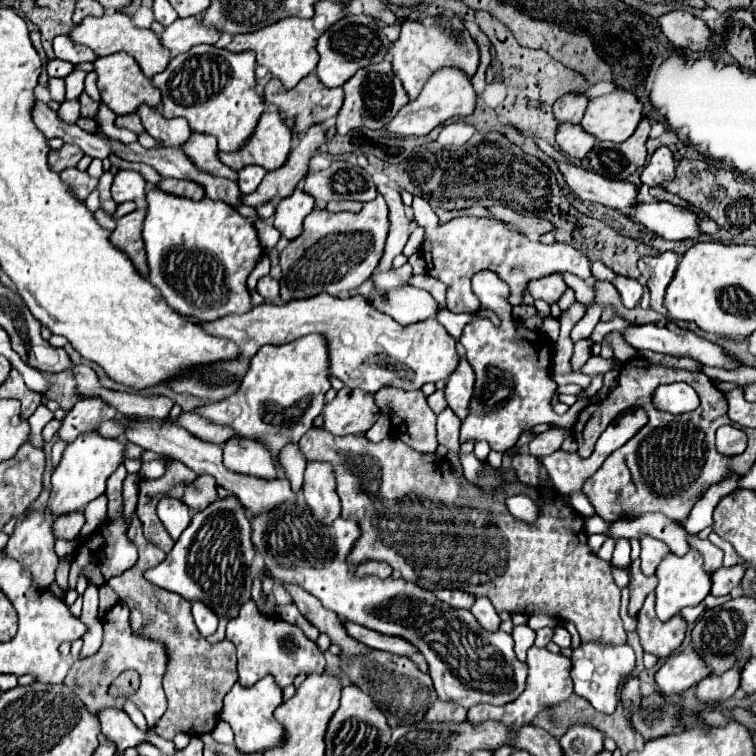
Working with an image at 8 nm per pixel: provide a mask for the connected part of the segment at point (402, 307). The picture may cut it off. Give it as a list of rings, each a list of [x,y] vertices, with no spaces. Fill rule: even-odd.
[[[404,287],[390,293],[372,289],[368,299],[376,309],[394,317],[400,325],[424,321],[428,317],[434,317],[438,311],[438,303],[432,299],[432,295],[416,287]]]

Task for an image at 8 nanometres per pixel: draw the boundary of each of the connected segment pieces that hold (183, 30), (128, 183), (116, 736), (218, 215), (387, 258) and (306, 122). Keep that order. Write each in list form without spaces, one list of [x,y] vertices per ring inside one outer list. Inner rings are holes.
[[[186,17],[186,19],[176,19],[172,25],[166,27],[164,33],[160,35],[160,43],[174,57],[190,51],[194,45],[200,45],[200,43],[214,45],[218,37],[220,37],[220,31],[204,27],[198,17]]]
[[[118,171],[112,183],[112,199],[120,205],[124,201],[138,201],[144,197],[146,181],[138,171]]]
[[[104,709],[98,713],[98,719],[100,719],[100,725],[102,725],[102,733],[108,741],[116,743],[116,747],[120,751],[128,749],[128,747],[134,747],[138,745],[140,741],[150,741],[152,745],[156,745],[162,753],[166,755],[174,755],[178,753],[176,745],[172,741],[162,741],[160,743],[160,737],[158,735],[148,735],[144,731],[140,731],[132,719],[124,713],[124,711],[118,711],[118,709]]]
[[[148,185],[146,189],[148,213],[144,219],[144,245],[150,275],[148,281],[160,289],[166,303],[186,317],[194,317],[200,321],[214,321],[232,313],[246,313],[250,305],[250,295],[246,287],[246,279],[262,257],[262,247],[258,241],[256,227],[250,219],[242,217],[232,205],[222,201],[212,201],[204,197],[202,201],[194,201],[188,197],[174,197],[170,193],[162,193],[156,185]]]
[[[380,185],[380,195],[384,195],[388,209],[390,209],[390,233],[386,239],[386,249],[382,255],[382,261],[378,263],[378,271],[390,271],[392,261],[396,255],[402,253],[408,237],[410,237],[410,219],[404,213],[404,203],[400,199],[400,191]]]
[[[316,73],[306,75],[294,89],[284,89],[282,83],[276,77],[272,77],[268,81],[268,85],[264,87],[264,101],[270,103],[270,105],[274,105],[278,109],[278,113],[284,119],[288,119],[298,133],[304,133],[310,125],[314,125],[314,123],[326,123],[328,119],[332,119],[332,117],[338,115],[338,111],[342,107],[342,101],[344,101],[344,91],[342,91],[342,87],[336,87],[336,89],[324,87],[318,81]]]

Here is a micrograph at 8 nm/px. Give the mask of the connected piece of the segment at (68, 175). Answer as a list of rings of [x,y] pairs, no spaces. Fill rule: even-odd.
[[[78,169],[62,171],[60,179],[70,187],[70,191],[74,193],[74,197],[78,197],[78,201],[84,201],[88,197],[88,193],[98,185],[98,179],[92,179],[92,177],[88,177],[88,173],[82,173]]]

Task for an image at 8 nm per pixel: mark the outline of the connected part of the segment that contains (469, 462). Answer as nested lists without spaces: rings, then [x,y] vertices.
[[[460,452],[458,456],[463,467],[464,476],[469,481],[477,481],[479,477],[479,470],[486,467],[485,462],[477,459],[473,453],[465,455]]]

